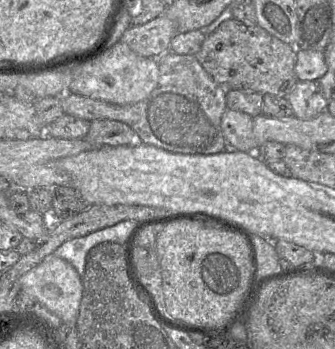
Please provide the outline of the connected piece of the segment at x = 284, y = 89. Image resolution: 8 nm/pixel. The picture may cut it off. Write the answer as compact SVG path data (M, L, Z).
M230 17L206 36L195 57L212 79L225 89L286 98L298 82L295 75L296 52L294 46L272 36L260 26L247 25Z

